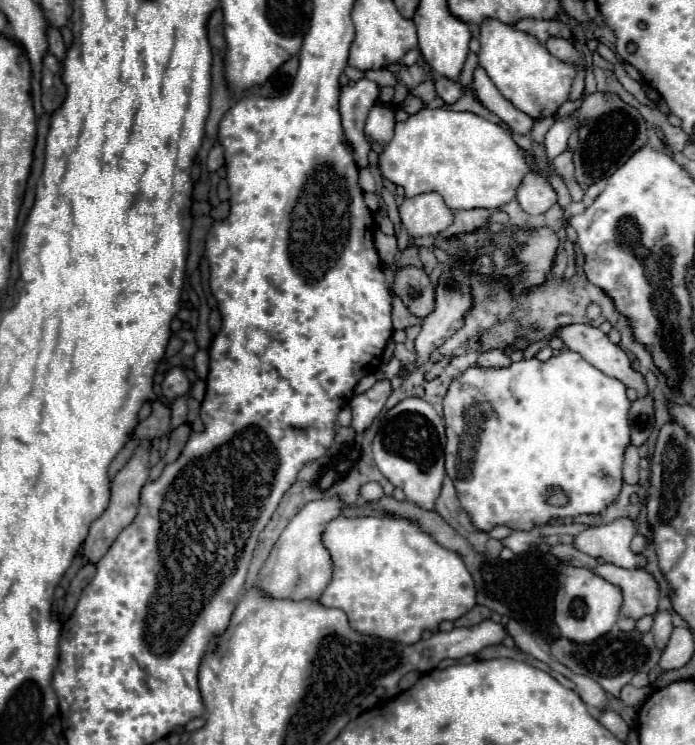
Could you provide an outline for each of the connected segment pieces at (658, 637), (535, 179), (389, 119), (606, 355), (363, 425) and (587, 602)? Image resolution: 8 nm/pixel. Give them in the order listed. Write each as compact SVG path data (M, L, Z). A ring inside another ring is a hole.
M662 611L662 613L658 613L658 615L654 617L654 625L652 625L650 633L654 635L654 641L658 643L658 647L662 647L662 649L666 647L672 629L674 629L674 627L672 627L672 617L670 617L670 613Z
M528 173L518 189L518 203L530 215L546 213L556 203L556 191L538 173Z
M376 103L370 109L368 121L364 125L364 135L370 143L378 143L384 147L394 137L394 123L396 123L396 107Z
M574 323L562 327L560 339L566 343L568 349L580 353L602 373L616 377L626 387L632 387L640 397L646 397L650 393L644 377L632 369L628 355L618 345L614 345L602 329L588 323Z
M380 379L376 381L376 385L368 391L364 391L362 395L354 395L350 399L350 409L352 409L352 427L362 433L366 431L374 417L382 411L386 399L392 393L392 385L390 379Z
M560 565L560 587L556 593L554 619L560 627L562 637L574 639L574 643L594 643L594 639L606 635L614 627L620 605L622 591L618 591L618 587L606 583L606 579L594 575L588 569Z

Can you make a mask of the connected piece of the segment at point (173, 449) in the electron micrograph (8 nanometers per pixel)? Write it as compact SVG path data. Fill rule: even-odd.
M180 425L178 429L172 431L172 435L170 435L170 445L168 445L168 451L166 451L166 455L164 455L164 463L172 463L172 461L180 455L180 451L182 451L182 447L186 445L188 437L190 437L190 427L188 427L188 425Z

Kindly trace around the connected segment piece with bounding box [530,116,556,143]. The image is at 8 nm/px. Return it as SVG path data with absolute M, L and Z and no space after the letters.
M554 116L546 117L546 119L538 119L538 121L534 123L532 131L530 131L530 137L532 137L534 141L542 143L542 141L544 141L544 135L546 135L546 131L550 129L550 125L552 125L554 121L556 121L556 119L554 119Z

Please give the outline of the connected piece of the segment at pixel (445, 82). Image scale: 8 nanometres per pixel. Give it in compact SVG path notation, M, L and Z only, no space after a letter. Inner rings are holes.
M436 77L436 91L438 97L442 97L448 105L456 103L464 95L464 87L460 85L460 81L446 79L446 77Z

